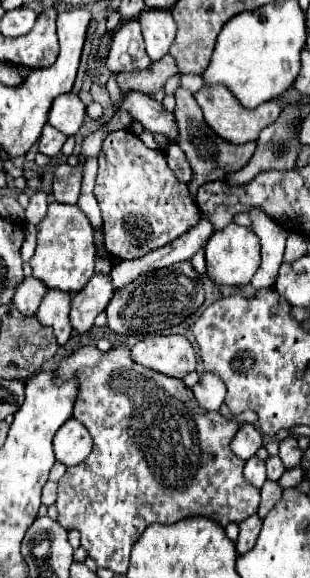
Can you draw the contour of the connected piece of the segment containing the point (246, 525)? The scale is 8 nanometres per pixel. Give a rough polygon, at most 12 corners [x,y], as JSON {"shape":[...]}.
{"shape":[[258,514],[238,524],[236,552],[246,554],[258,540]]}

